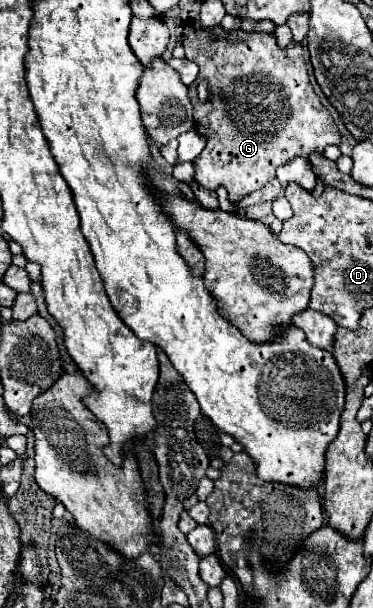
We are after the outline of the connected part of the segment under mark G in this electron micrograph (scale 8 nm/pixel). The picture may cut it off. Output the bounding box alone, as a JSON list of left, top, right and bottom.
[183,28,341,204]

